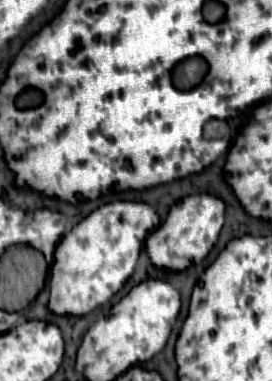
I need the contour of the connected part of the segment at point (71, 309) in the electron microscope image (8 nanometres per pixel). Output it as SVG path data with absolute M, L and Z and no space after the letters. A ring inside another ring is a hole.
M115 201L107 203L99 209L95 209L89 217L85 217L79 225L75 225L57 245L55 249L55 261L49 269L49 311L55 315L75 315L83 317L91 313L93 309L105 305L111 301L111 297L125 285L125 281L131 277L133 267L139 259L139 253L143 249L143 243L147 235L159 225L159 217L155 215L155 209L147 203L137 201Z

